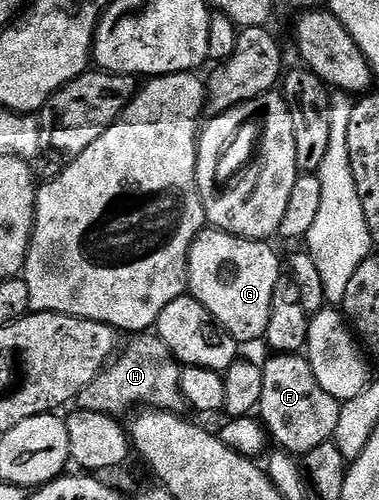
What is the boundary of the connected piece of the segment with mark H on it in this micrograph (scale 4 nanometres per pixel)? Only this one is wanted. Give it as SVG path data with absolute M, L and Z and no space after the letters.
M138 334L131 340L134 341L126 349L123 347L103 368L102 373L81 392L76 401L77 407L84 412L107 412L115 418L121 417L121 412L139 406L143 409L158 408L161 412L181 413L187 407L180 390L183 365L179 364L172 350L168 350L166 343L157 334Z

